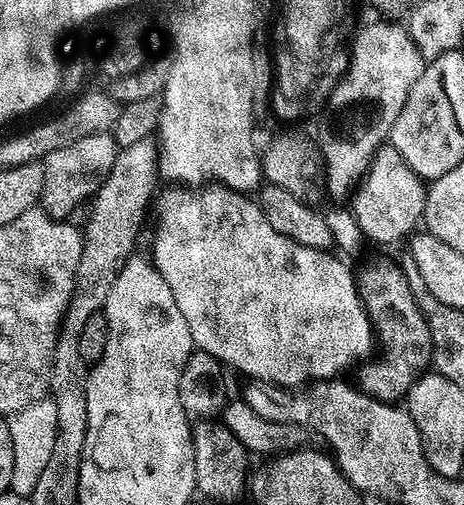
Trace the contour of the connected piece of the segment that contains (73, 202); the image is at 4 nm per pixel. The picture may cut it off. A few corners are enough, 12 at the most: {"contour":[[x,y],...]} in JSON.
{"contour":[[111,132],[86,135],[42,161],[39,204],[71,218],[95,198],[118,146]]}

